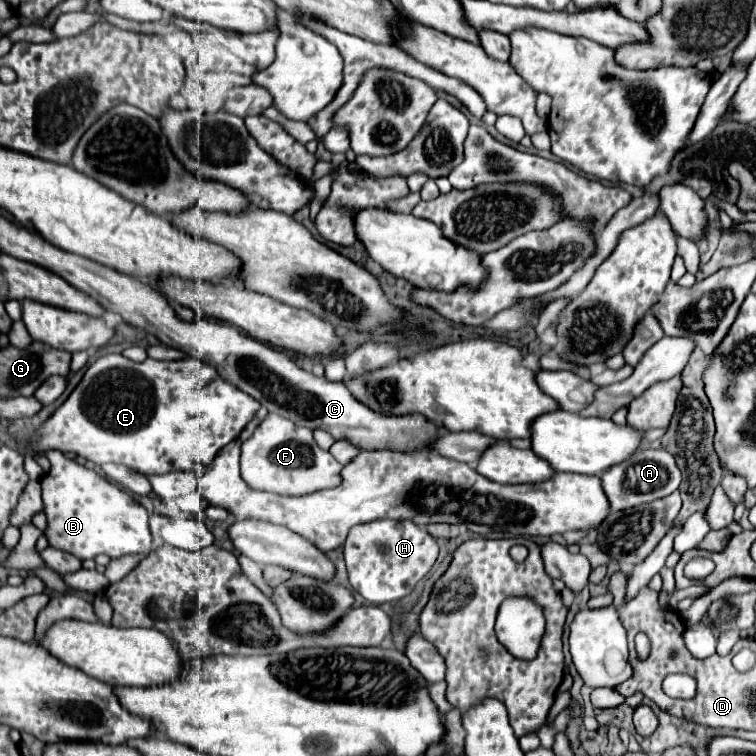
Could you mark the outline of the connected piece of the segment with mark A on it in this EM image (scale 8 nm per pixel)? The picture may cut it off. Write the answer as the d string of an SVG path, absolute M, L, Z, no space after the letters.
M639 450L629 460L609 468L603 476L603 490L611 502L611 510L623 510L665 498L675 492L681 484L681 472L675 464L675 458L665 450Z

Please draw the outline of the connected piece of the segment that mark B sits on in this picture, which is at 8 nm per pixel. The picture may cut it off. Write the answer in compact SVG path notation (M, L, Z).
M49 450L47 458L51 462L51 470L41 478L43 486L43 502L45 502L45 514L49 520L49 528L45 536L49 538L49 546L61 548L79 560L95 558L97 554L107 554L111 558L123 558L123 556L149 556L153 552L153 534L149 528L149 512L135 502L127 492L119 490L115 484L107 482L93 470L79 466L77 462L65 458L59 450Z

